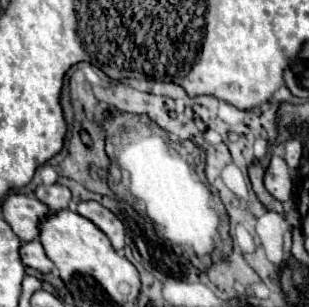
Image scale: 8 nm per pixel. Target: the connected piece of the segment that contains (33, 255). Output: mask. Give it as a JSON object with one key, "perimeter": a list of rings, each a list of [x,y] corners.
{"perimeter":[[[38,239],[20,245],[20,259],[24,265],[38,269],[42,273],[48,273],[54,269],[54,263],[48,259],[48,255],[46,255],[46,251]]]}

